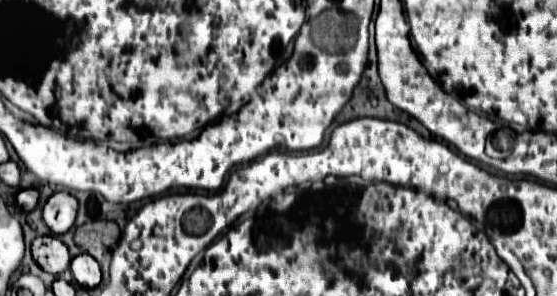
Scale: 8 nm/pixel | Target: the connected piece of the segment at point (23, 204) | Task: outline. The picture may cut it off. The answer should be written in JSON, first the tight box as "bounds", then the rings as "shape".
{"bounds":[16,188,38,212],"shape":[[[36,188],[20,190],[20,192],[16,194],[16,204],[18,204],[24,212],[34,210],[34,206],[38,204],[38,190],[36,190]]]}

